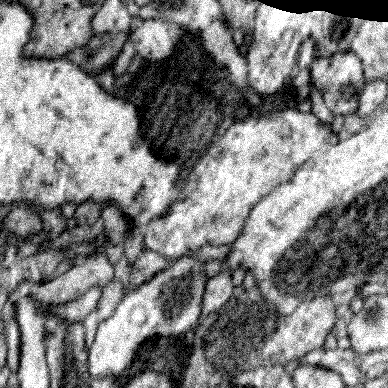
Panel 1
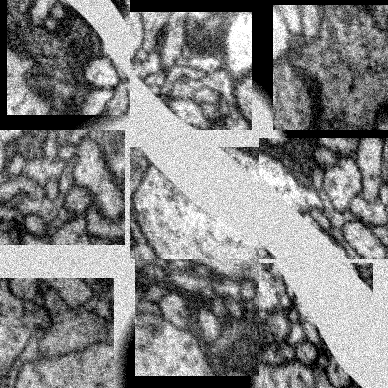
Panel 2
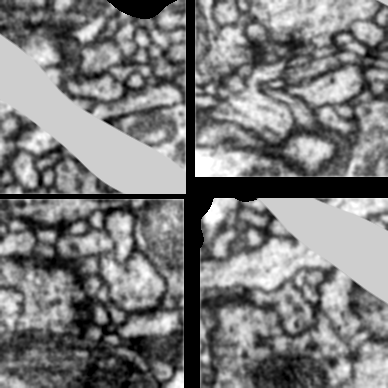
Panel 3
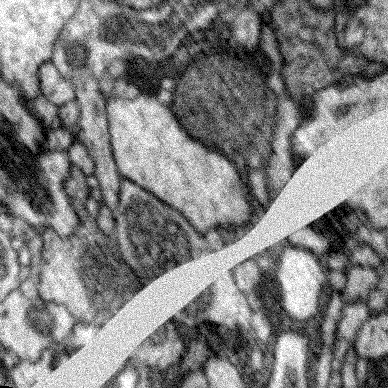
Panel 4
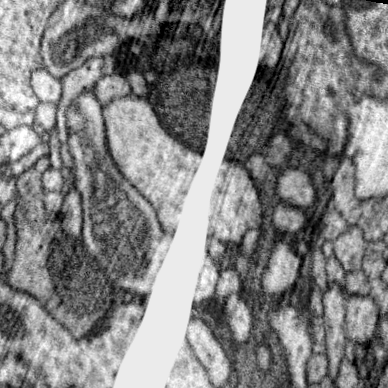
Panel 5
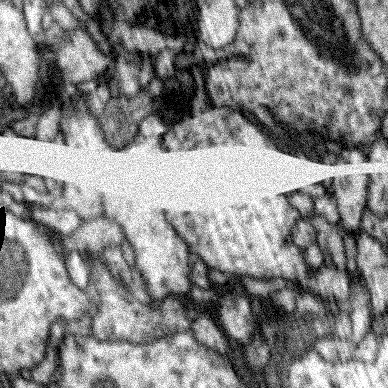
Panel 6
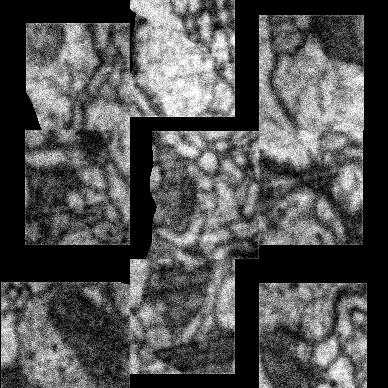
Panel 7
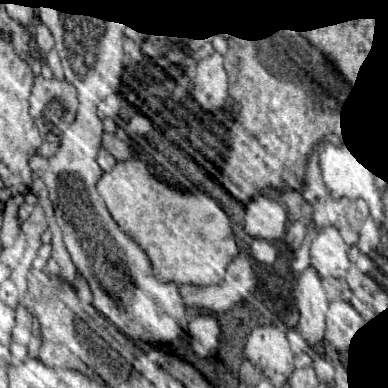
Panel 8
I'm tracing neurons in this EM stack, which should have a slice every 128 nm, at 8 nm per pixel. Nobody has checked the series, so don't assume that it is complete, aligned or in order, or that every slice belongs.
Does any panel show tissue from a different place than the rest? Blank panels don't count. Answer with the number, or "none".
3

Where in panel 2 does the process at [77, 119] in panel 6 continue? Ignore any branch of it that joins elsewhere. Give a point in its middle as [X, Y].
[90, 170]

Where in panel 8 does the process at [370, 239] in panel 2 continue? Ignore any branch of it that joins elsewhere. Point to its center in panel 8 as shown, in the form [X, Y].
[344, 325]

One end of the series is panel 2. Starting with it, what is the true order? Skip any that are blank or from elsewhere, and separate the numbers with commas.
2, 6, 7, 8, 5, 4, 1

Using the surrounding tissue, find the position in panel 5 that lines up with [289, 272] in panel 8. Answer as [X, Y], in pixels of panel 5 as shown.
[313, 246]

